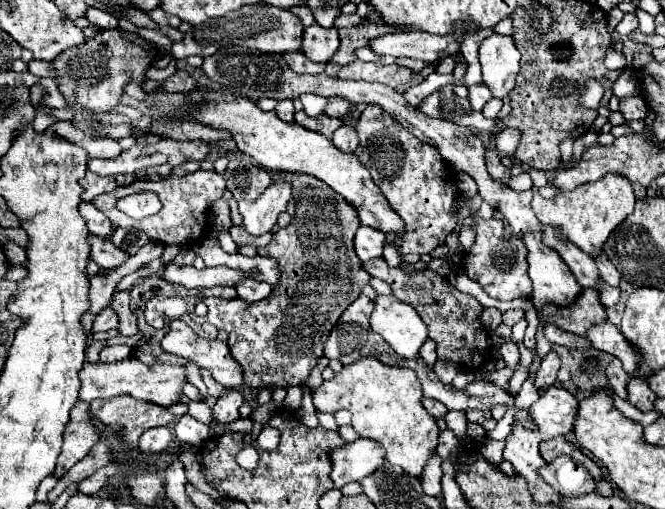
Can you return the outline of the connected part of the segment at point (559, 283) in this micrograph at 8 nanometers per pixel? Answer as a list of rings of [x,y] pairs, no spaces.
[[[535,232],[525,234],[523,244],[527,248],[529,278],[533,282],[531,300],[535,310],[539,312],[545,302],[553,302],[557,306],[571,304],[579,296],[581,286],[561,256],[541,240],[541,234]]]

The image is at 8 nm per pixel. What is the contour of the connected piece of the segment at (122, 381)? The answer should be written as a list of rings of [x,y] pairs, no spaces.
[[[127,358],[121,362],[113,362],[113,364],[89,364],[85,362],[83,370],[79,372],[79,380],[81,380],[81,390],[79,390],[79,398],[85,402],[91,402],[95,398],[113,398],[117,394],[129,394],[133,398],[139,400],[147,400],[147,402],[155,402],[159,406],[173,406],[181,402],[181,394],[183,394],[183,384],[187,382],[185,376],[185,366],[147,366],[139,360]]]

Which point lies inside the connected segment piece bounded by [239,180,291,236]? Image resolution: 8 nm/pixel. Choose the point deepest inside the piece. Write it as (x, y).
(259, 216)

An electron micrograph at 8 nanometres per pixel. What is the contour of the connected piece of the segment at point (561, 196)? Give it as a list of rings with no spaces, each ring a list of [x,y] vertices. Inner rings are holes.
[[[607,174],[597,182],[581,184],[571,192],[559,192],[551,200],[541,198],[539,194],[533,196],[533,210],[539,222],[545,226],[555,226],[559,230],[559,238],[565,238],[565,242],[575,244],[593,258],[603,252],[603,244],[609,234],[633,212],[633,206],[635,196],[629,180],[615,174]]]

